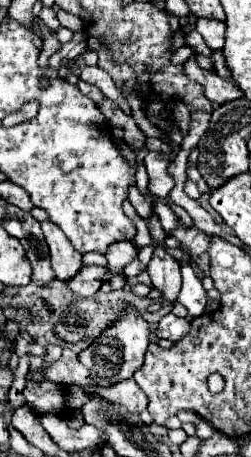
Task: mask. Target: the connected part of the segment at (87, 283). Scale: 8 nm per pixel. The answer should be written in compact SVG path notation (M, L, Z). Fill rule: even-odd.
M84 266L74 278L68 280L68 288L78 296L92 296L102 286L106 268L102 266Z

